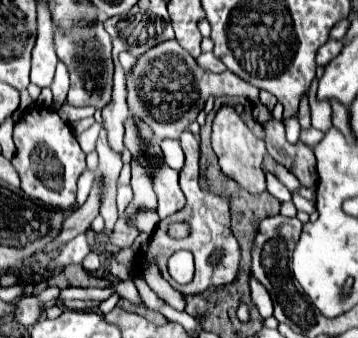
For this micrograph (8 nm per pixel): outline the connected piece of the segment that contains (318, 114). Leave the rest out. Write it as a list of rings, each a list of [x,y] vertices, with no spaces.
[[[315,77],[312,81],[309,92],[309,104],[311,109],[311,126],[321,130],[321,132],[327,132],[333,122],[331,122],[331,114],[333,114],[333,108],[329,102],[319,102],[317,100],[317,88],[318,88],[318,79]]]

